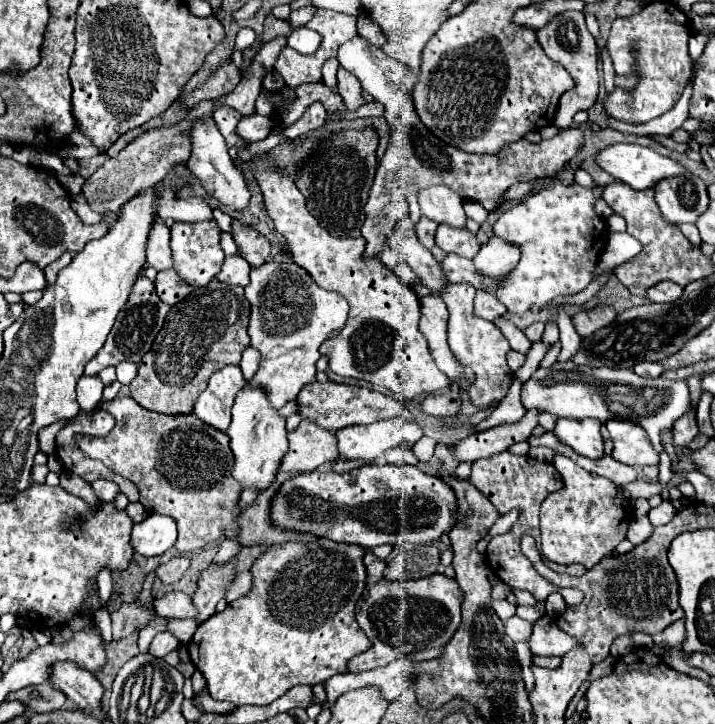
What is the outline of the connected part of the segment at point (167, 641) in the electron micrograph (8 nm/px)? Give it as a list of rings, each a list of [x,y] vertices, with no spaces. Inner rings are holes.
[[[166,631],[166,633],[158,633],[152,639],[152,643],[148,647],[148,653],[152,653],[152,657],[160,657],[162,659],[164,655],[168,655],[176,647],[178,647],[178,639],[170,631]]]

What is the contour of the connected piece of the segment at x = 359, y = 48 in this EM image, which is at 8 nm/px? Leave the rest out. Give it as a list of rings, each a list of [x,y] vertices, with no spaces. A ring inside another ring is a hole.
[[[356,35],[350,43],[344,43],[340,47],[340,65],[348,69],[354,77],[358,77],[362,89],[370,93],[376,101],[384,105],[384,117],[388,125],[392,127],[390,145],[380,159],[380,165],[376,169],[376,179],[370,189],[370,199],[364,207],[366,221],[362,225],[362,237],[366,239],[366,257],[374,257],[382,251],[384,239],[392,231],[396,223],[396,213],[388,213],[388,209],[396,209],[396,203],[392,203],[392,191],[396,187],[396,165],[400,173],[406,173],[418,189],[426,189],[432,185],[446,185],[462,199],[478,201],[488,213],[500,209],[500,203],[504,201],[504,193],[518,181],[534,181],[548,175],[556,175],[562,171],[562,167],[580,151],[584,145],[584,133],[580,129],[564,129],[554,139],[530,143],[526,139],[520,139],[512,145],[508,145],[498,155],[470,155],[460,149],[452,149],[450,145],[442,145],[438,137],[432,137],[424,125],[420,125],[420,119],[416,117],[414,105],[412,105],[412,89],[416,85],[416,79],[408,75],[408,69],[398,63],[396,59],[388,57],[382,49],[370,45],[360,35]]]

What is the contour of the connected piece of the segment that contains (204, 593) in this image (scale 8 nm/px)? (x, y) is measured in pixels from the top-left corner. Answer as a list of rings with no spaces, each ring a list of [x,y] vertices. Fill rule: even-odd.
[[[234,559],[228,565],[208,567],[206,571],[202,571],[202,577],[198,581],[198,591],[192,597],[192,605],[198,611],[194,617],[198,625],[214,615],[216,603],[222,599],[224,589],[228,585],[228,581],[232,581],[232,577],[234,577]]]

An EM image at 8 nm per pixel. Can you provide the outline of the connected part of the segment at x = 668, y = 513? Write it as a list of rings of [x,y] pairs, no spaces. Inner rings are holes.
[[[669,500],[662,501],[658,507],[649,511],[648,518],[653,526],[661,526],[669,523],[676,512]]]

